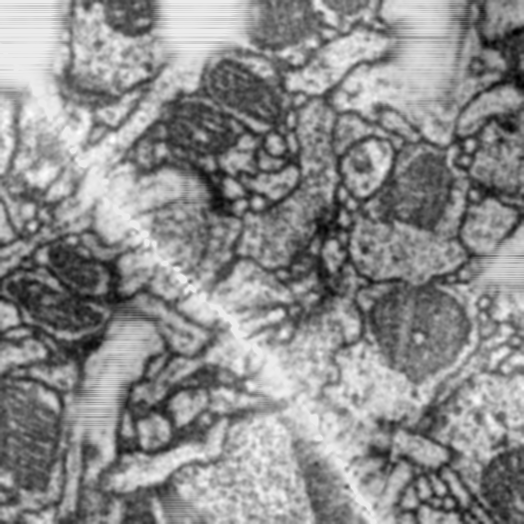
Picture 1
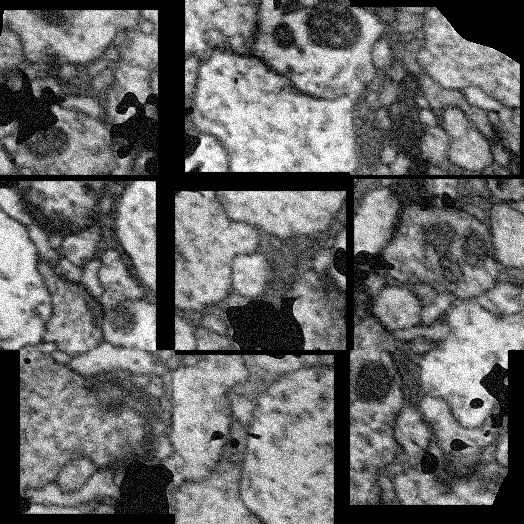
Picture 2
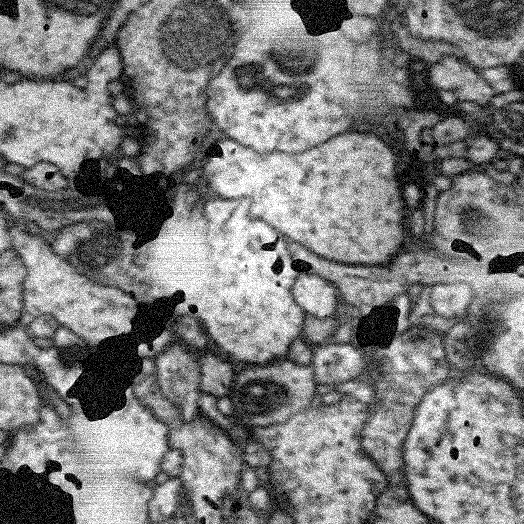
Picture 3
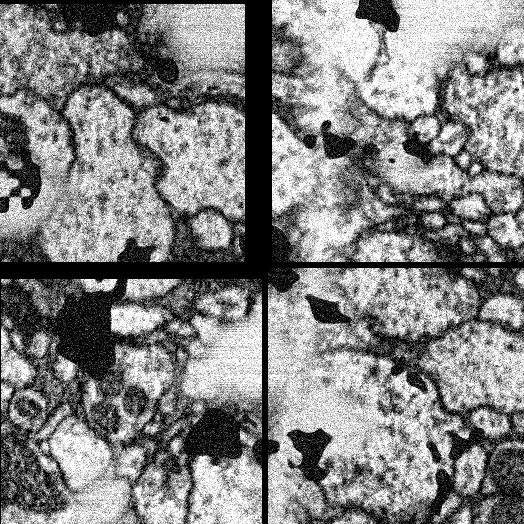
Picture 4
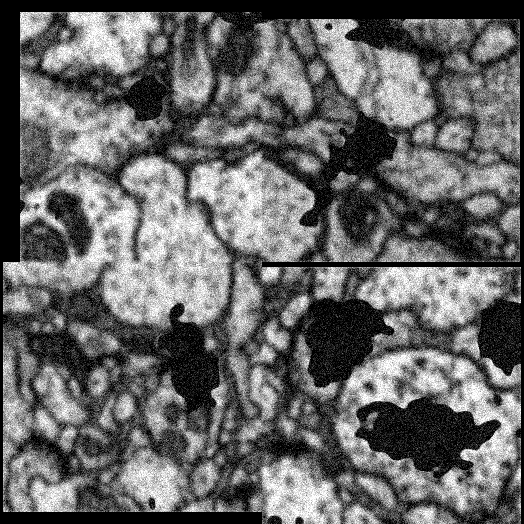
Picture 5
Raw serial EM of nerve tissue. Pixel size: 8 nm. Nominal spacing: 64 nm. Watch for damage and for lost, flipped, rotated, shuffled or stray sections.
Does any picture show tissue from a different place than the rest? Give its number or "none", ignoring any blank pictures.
1

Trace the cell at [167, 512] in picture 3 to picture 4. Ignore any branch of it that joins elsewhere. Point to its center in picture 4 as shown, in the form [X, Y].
[452, 137]

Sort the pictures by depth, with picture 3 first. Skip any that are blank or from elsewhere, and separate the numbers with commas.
3, 5, 4, 2

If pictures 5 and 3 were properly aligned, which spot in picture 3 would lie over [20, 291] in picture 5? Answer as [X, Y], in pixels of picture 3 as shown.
[360, 51]

